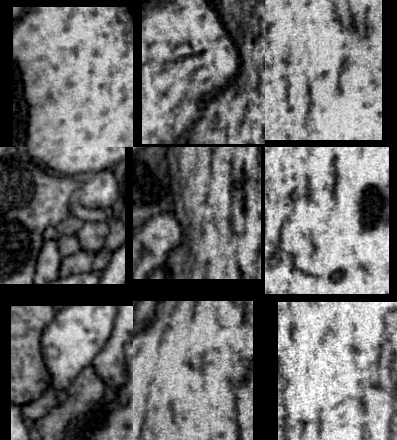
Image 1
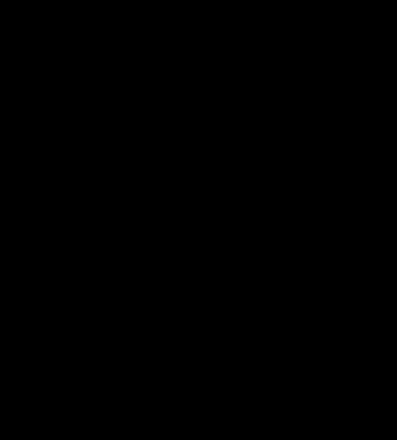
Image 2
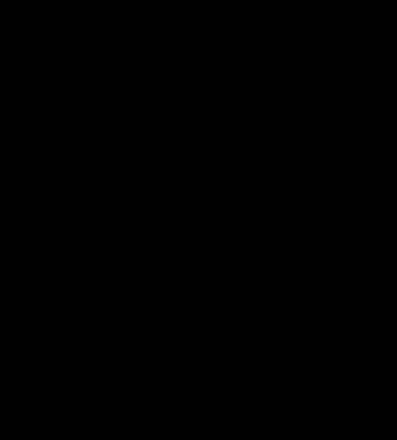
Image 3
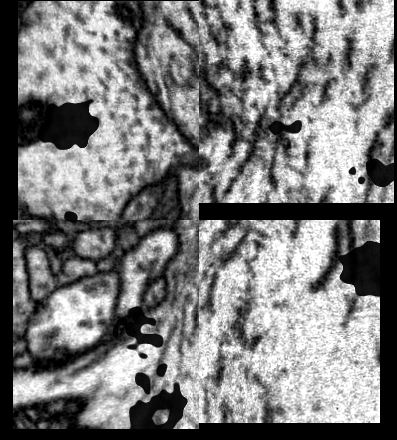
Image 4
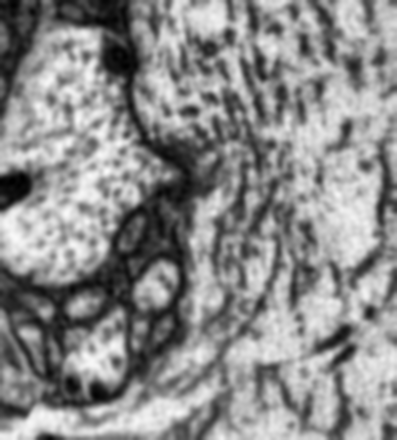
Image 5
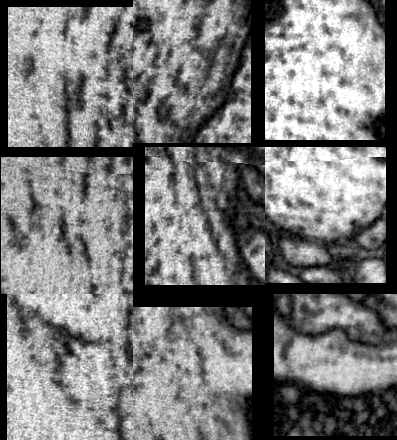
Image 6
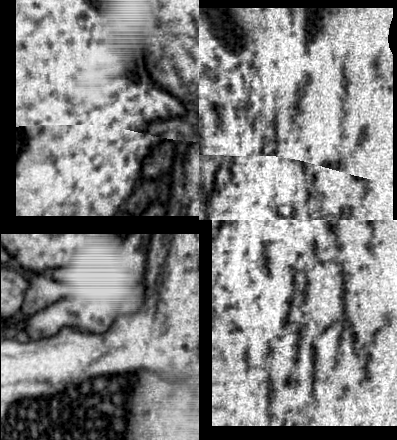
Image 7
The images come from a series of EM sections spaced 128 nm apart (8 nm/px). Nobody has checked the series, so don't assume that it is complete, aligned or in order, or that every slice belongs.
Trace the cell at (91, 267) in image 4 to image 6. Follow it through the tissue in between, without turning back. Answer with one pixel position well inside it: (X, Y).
(322, 276)

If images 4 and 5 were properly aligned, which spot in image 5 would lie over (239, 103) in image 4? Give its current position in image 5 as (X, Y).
(254, 127)

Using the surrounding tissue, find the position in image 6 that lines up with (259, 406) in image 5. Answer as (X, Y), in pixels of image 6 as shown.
(165, 414)

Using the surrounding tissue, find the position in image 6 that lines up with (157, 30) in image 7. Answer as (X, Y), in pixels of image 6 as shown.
(210, 55)

